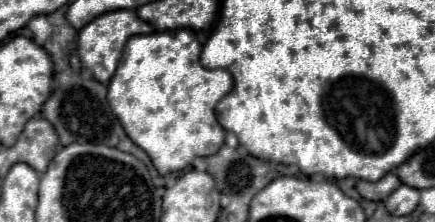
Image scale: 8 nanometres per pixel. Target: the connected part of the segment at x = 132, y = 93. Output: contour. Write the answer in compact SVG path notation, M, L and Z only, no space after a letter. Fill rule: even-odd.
M192 29L134 35L126 43L122 61L108 85L108 103L112 113L120 119L126 135L148 153L160 175L182 171L196 157L216 155L224 145L226 131L218 125L214 107L226 93L230 93L234 79L226 69L202 67L200 53L202 53L202 45Z

